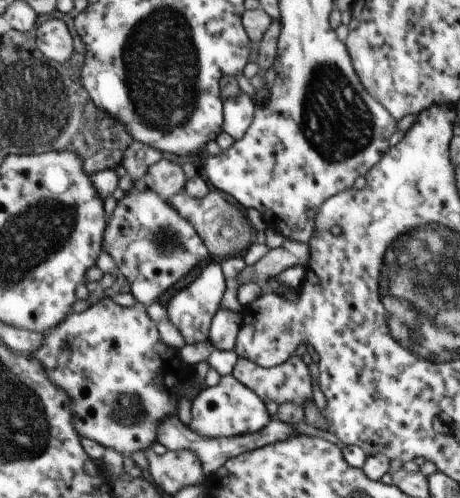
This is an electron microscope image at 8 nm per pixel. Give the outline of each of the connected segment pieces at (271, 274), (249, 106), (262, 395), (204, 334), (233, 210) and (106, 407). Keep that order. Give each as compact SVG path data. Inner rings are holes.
M291 239L284 240L280 248L270 249L259 262L253 266L246 266L238 274L239 285L248 282L260 284L269 282L270 278L277 278L282 272L294 266L308 265L310 248L308 243L300 243Z
M244 92L238 97L231 97L223 102L223 132L228 133L234 141L240 140L248 131L255 114L257 102Z
M294 354L282 365L273 368L263 368L258 364L239 358L231 373L243 386L250 388L265 404L269 401L281 405L284 402L295 402L302 405L307 401L312 401L312 382L308 366L303 362L301 356Z
M207 260L196 276L196 280L176 292L168 306L166 312L170 322L180 331L184 337L186 345L194 345L200 342L209 341L209 331L216 312L219 310L224 291L226 290L226 280L221 270L221 264Z
M210 188L208 194L200 199L190 197L184 190L172 196L167 204L184 219L193 225L200 239L204 242L207 252L212 256L226 259L238 255L244 255L251 245L251 224L240 208L236 208L232 202L224 198L224 194Z
M102 298L96 304L90 305L90 308L80 314L69 314L67 318L57 327L52 329L49 333L43 336L42 347L32 357L40 362L40 365L44 368L46 375L50 378L53 384L56 384L62 391L66 392L66 395L71 399L73 403L73 419L75 424L75 430L82 438L88 438L98 442L101 446L112 448L116 452L121 453L123 456L131 455L136 451L145 451L156 441L156 430L158 424L167 415L176 415L176 402L179 395L184 395L190 402L191 400L202 390L203 387L198 388L190 381L190 371L193 366L185 364L178 354L178 350L169 348L160 340L156 323L154 323L148 317L146 313L146 306L141 303L136 303L129 308L119 306L112 302L112 300Z

